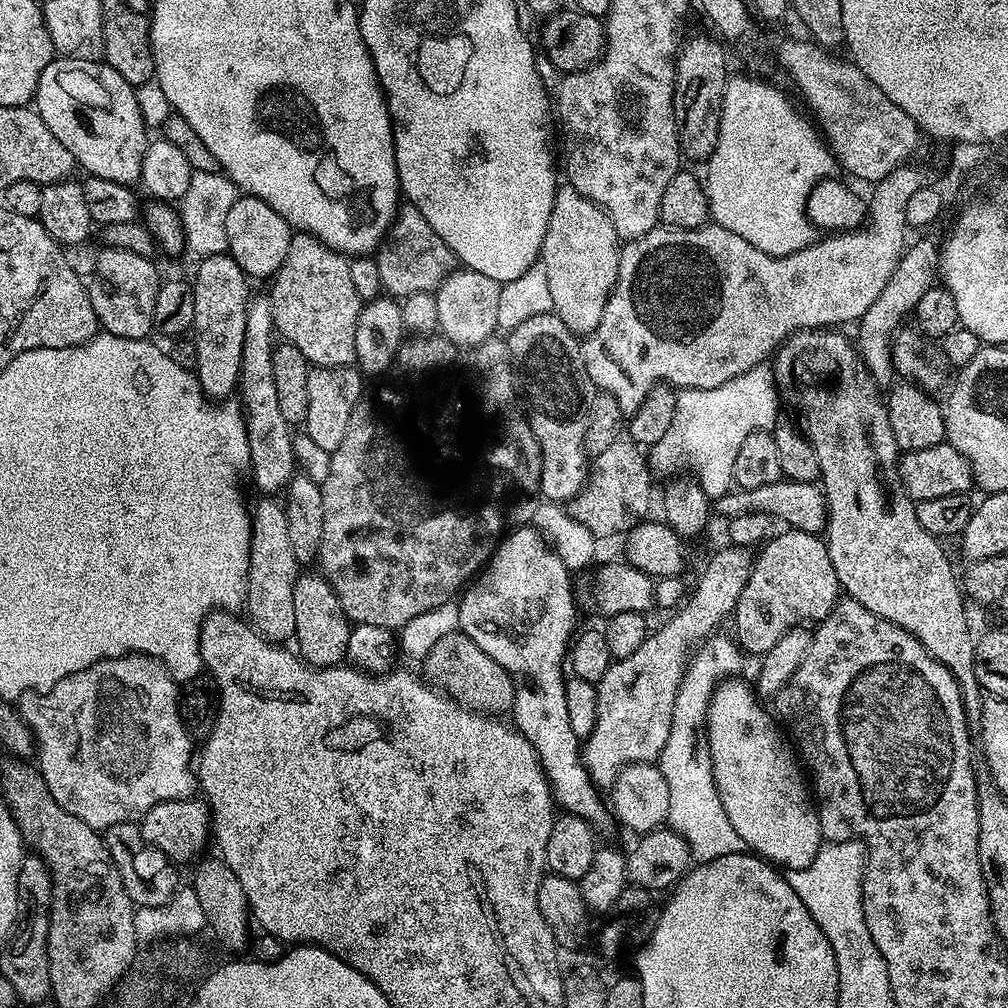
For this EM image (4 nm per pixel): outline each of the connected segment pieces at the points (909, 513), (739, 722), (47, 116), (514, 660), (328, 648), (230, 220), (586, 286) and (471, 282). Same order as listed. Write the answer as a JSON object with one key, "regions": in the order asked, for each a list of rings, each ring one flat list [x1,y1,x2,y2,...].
{"regions":[[[800,330,795,334,789,335,788,339,776,349,774,353,774,379,781,389,788,388,797,380,798,383,804,384,808,380,808,363,811,362,814,367,820,368,828,360,828,368,832,372,836,372,836,385,827,392,824,388,800,388,796,392,798,399,804,403,804,424,803,431,806,433,812,449,816,452,816,461,820,467,819,483,824,490,824,498,828,501,828,522,826,525,826,543,828,545,828,553,830,554,830,562,834,562,834,574,838,574,838,582,841,589,851,599,858,601,862,606,866,606,866,610,870,610,874,614,878,614,884,620,888,620,892,624,897,624,905,634,913,636,925,650,942,666,948,668,952,677,956,680,956,684,960,688,960,697,964,700,964,715,967,717,969,725,976,726,980,722,980,705,982,703,982,689,976,680,976,640,972,632,968,629,968,616,964,613,965,597,962,595,961,585,958,583,957,573,952,573,952,564,948,561,948,556,944,553,944,548,937,537,931,536,926,530,922,530,922,522,918,522,918,514,916,513,916,504,909,498,907,492,904,491,900,483,900,470,898,467,898,449,896,447,896,439,888,425,888,410,883,399,876,397,878,385,872,379,867,368,864,366,860,353,856,351,853,341,843,336,840,330]],[[732,680,729,684,723,684,721,683,713,691,708,705,706,727,712,777,716,783,718,798,726,810,726,818,730,818,730,826,734,826,734,830,755,855,784,870,810,866,810,862,814,862,814,854,818,854,820,849,822,833,820,831,820,813,810,795,809,785,808,788,804,785,805,773,799,763,796,765,792,761,793,749,791,747,788,749,784,745,783,738,776,733,771,718,760,706,761,701,758,699,753,685,751,683,743,684,740,680]],[[53,58,42,70,42,78,36,87,34,97,35,111,39,112,42,122,70,150,81,169,85,168,88,176,97,176,115,184,132,186,140,179,144,149,150,143,149,133,144,126,144,119,138,110,136,89,118,74,106,62,99,60,74,60,71,58]],[[517,527,497,543,486,567,475,577,471,587,459,597,459,631,468,635,479,648,490,654,490,658,494,658,494,662,498,662,498,666,502,666,519,681,512,699,510,720,513,720,511,723,516,731,527,738,530,746,534,746,540,766,548,775,548,785,552,788,555,803,559,807,561,804,565,813,582,818,593,826,599,826,607,822,608,816,610,820,610,812,605,801,604,804,600,801,601,793,588,777,588,769,582,763,581,741,574,734,574,730,570,730,564,689,566,672,565,669,564,672,560,669,560,663,563,660,565,663,570,641,574,636,572,627,576,624,576,600,572,597,570,577,572,576,563,564,562,557,553,551,549,541,535,527]],[[308,572,297,579,294,586,294,626,294,644,297,644,295,647,298,655,305,664,310,664,313,668,334,668,345,663,353,625,342,610,336,591,323,575,316,573,315,576]],[[237,195,234,206,230,206,230,215,226,217,227,255,232,256,245,276,253,281,263,276,275,277,282,262,286,262,286,250,290,250,293,235,294,229,286,222,286,218,282,218,278,210,266,206,266,202,256,196]],[[571,186,557,187,540,260,546,266,555,315,577,337,587,337,602,322,608,295,616,285,622,241,610,218]],[[463,266,453,270,434,293,438,302,439,335,459,344,461,348,473,348,475,344,493,339,500,328,498,322,500,286,494,278,478,274,478,270,470,270]]]}

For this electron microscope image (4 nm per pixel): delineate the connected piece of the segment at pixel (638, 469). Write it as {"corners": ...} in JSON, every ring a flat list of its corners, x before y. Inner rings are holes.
{"corners":[[618,438,610,442,610,446,606,446,606,450,602,450,602,454,598,454,591,461,588,483,575,498,567,501,566,511,568,515,590,530,590,534,595,538,616,536,619,532,620,535,626,534,647,517,644,515,647,514,648,507,652,504,652,479,654,476,648,467,647,455,631,440]]}

